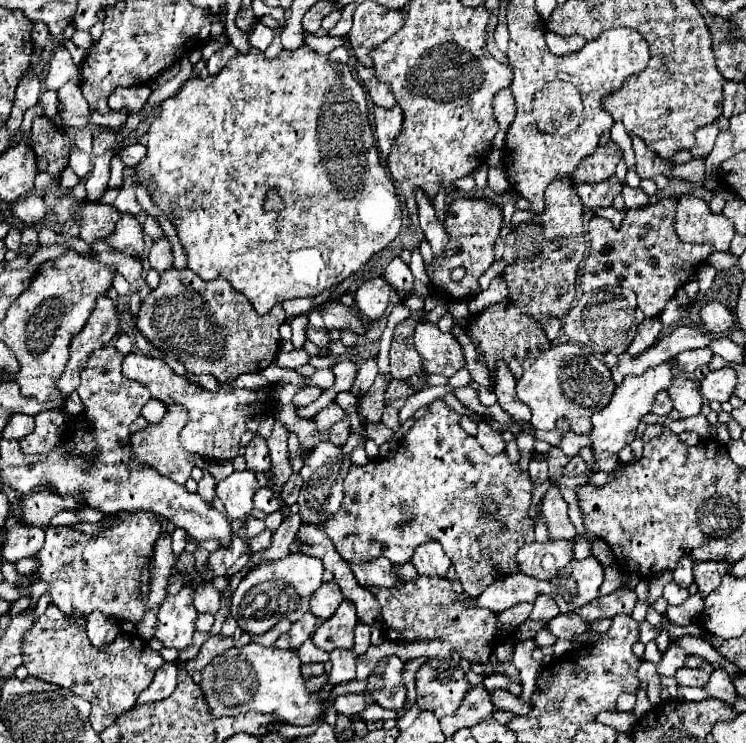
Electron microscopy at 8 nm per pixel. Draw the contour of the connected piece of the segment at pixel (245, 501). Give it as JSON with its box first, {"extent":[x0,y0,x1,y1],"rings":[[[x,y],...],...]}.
{"extent":[216,471,260,522],"rings":[[[234,471],[230,477],[218,483],[216,493],[229,519],[242,519],[247,522],[251,518],[252,499],[258,489],[260,483],[256,481],[252,471]]]}

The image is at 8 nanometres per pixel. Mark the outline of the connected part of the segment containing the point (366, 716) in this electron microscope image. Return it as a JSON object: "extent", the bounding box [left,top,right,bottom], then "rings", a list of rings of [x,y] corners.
{"extent":[358,703,398,723],"rings":[[[376,703],[368,705],[368,707],[358,715],[358,719],[364,721],[364,723],[376,723],[376,721],[386,721],[386,719],[396,719],[396,717],[398,717],[398,713],[386,711],[386,709],[382,709],[380,705],[376,705]]]}

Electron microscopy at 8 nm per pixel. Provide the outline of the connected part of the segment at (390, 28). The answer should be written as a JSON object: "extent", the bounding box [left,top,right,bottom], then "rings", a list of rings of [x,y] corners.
{"extent":[350,1,406,67],"rings":[[[364,1],[354,11],[354,23],[350,29],[350,47],[356,57],[372,67],[372,47],[384,43],[406,23],[406,9],[386,9],[376,1]]]}

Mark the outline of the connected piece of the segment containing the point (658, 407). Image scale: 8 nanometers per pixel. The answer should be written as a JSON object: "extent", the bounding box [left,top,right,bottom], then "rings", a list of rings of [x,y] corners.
{"extent":[652,391,672,415],"rings":[[[662,391],[656,395],[654,399],[654,407],[652,407],[652,413],[654,415],[670,415],[672,413],[672,399],[668,399],[668,393]]]}

